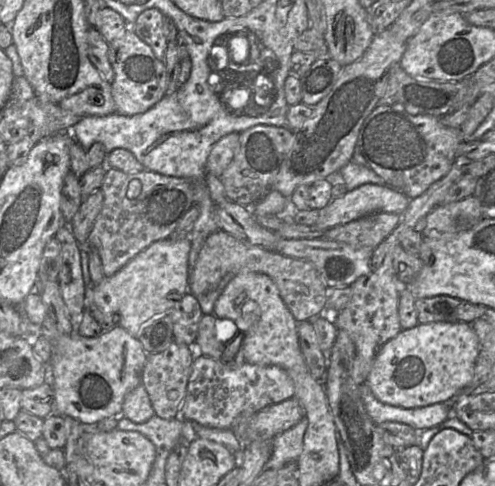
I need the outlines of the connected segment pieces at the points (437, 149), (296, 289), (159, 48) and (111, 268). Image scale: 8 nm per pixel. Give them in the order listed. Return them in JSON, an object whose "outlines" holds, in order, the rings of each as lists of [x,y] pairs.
{"outlines":[[[[395,102],[389,105],[377,105],[370,112],[360,127],[357,144],[367,166],[381,177],[386,185],[413,199],[449,171],[459,145],[466,139],[459,128],[443,125],[438,117],[409,114],[401,103]]],[[[224,230],[215,231],[204,241],[193,270],[189,272],[189,292],[193,295],[204,294],[215,288],[228,273],[236,275],[250,271],[266,274],[274,281],[297,322],[313,319],[326,309],[329,288],[313,263],[249,244]]],[[[156,8],[143,11],[134,24],[128,24],[135,34],[148,44],[155,57],[164,63],[168,40],[165,36],[164,15]]],[[[107,168],[100,189],[103,193],[102,208],[85,247],[94,247],[99,252],[105,277],[114,275],[150,244],[169,238],[182,217],[194,204],[194,189],[191,181],[146,169],[137,173],[127,173],[115,168]]]]}

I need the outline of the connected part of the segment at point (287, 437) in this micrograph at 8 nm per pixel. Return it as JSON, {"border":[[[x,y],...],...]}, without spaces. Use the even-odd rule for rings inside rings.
{"border":[[[304,416],[296,425],[273,438],[272,454],[264,469],[279,469],[290,462],[297,462],[303,449],[308,420]]]}

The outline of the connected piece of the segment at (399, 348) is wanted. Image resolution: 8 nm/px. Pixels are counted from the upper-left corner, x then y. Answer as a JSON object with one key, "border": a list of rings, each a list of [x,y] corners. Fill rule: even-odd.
{"border":[[[418,323],[413,328],[402,329],[379,349],[366,384],[379,401],[396,407],[418,408],[436,403],[450,403],[457,393],[471,382],[479,352],[478,337],[468,323]]]}

